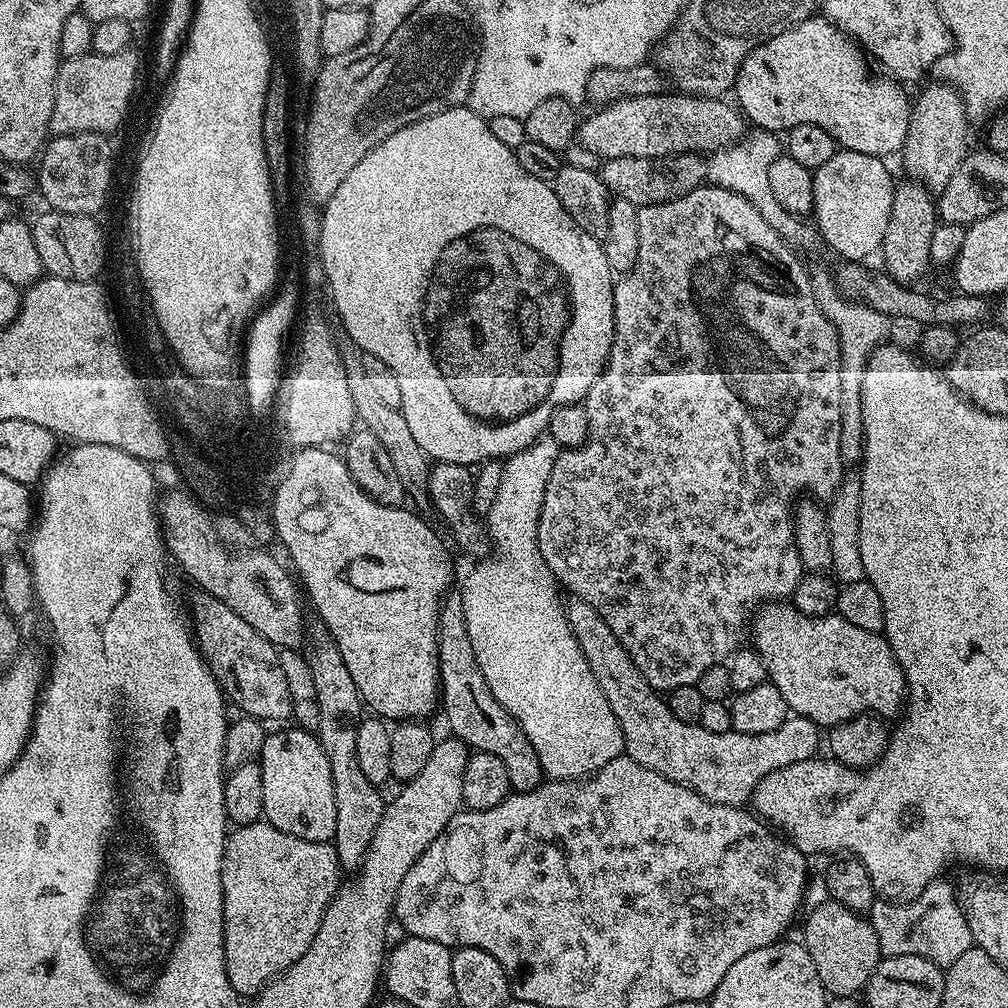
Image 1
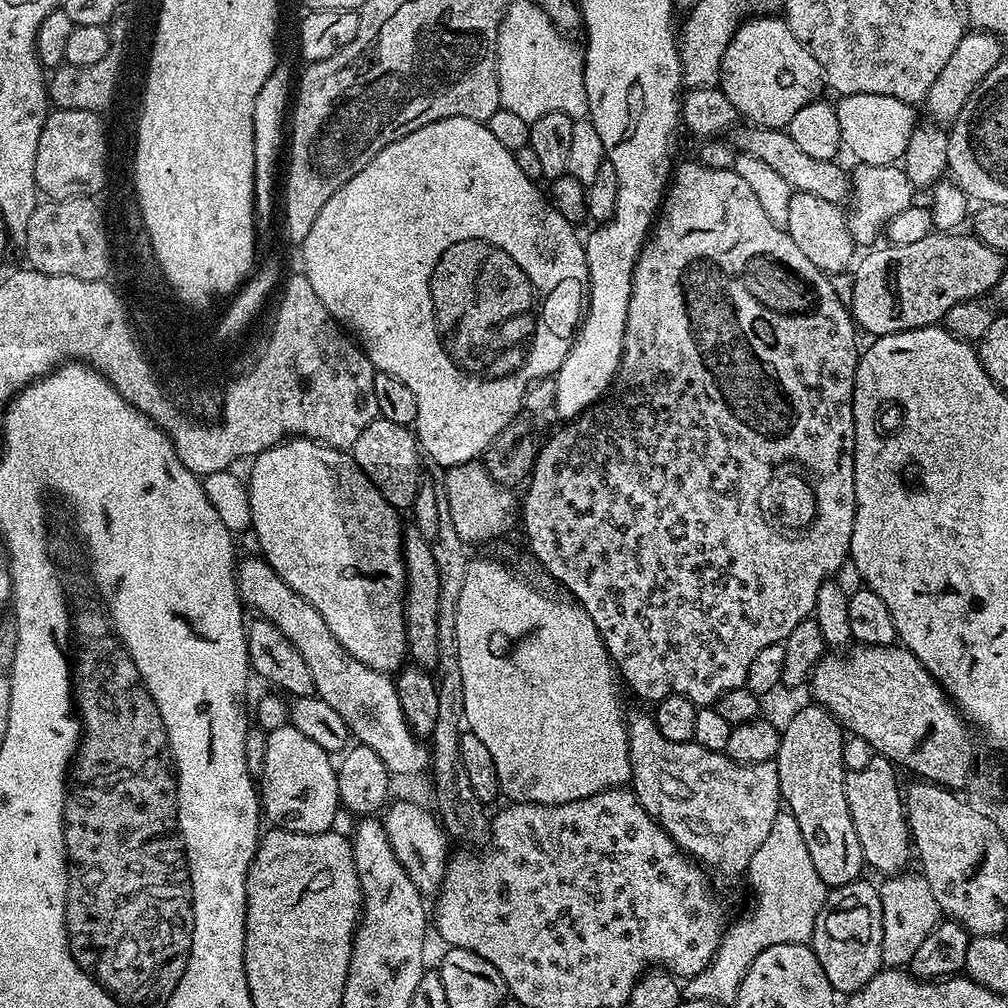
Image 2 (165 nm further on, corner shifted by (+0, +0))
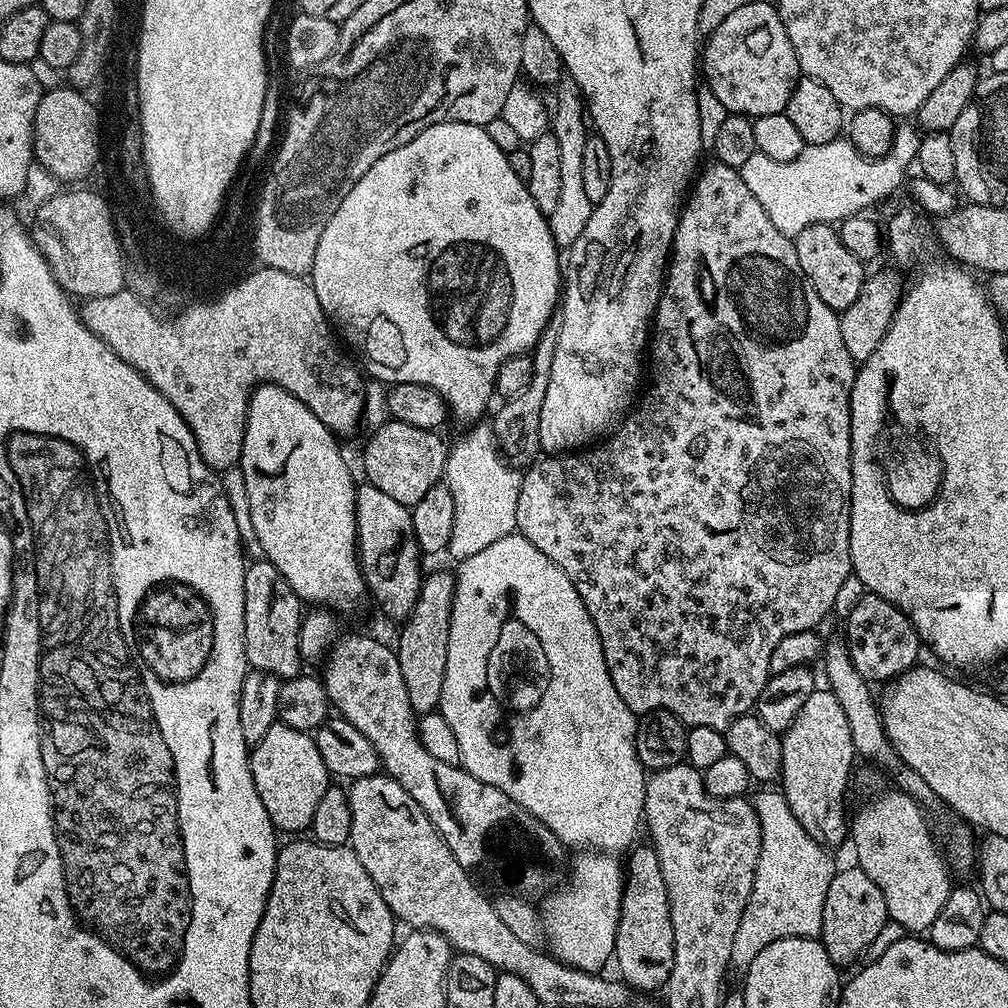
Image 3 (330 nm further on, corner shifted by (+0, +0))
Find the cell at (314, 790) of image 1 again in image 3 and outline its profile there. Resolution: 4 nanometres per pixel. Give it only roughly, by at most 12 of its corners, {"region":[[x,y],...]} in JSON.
{"region":[[277,722],[251,749],[281,833],[307,833],[330,786],[315,739]]}

